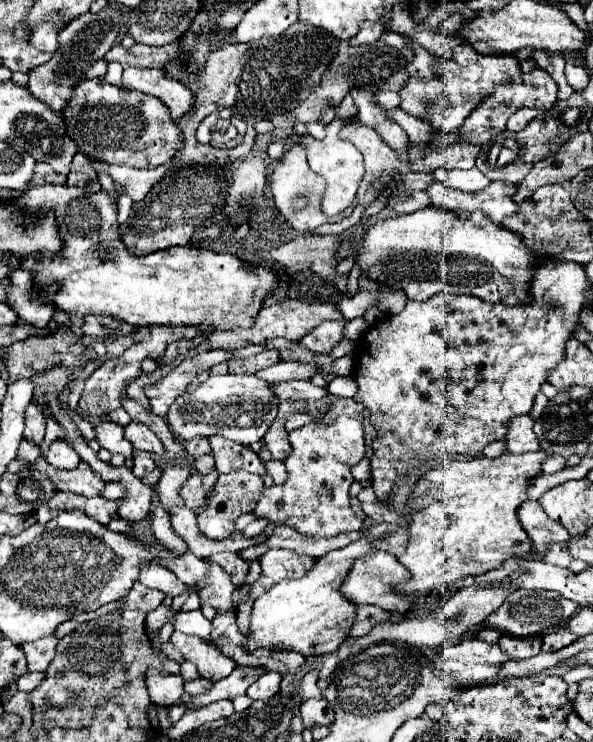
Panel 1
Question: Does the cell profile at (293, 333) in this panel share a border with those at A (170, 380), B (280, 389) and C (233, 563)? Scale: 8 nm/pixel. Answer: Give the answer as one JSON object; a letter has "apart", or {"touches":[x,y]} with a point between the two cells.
{"A":{"touches":[220,348]},"B":"apart","C":"apart"}

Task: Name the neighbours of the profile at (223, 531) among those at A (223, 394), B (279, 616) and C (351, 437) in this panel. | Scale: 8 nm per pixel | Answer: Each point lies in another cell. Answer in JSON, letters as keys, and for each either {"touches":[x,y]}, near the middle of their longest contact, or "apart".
{"A":"apart","B":"apart","C":{"touches":[257,499]}}

